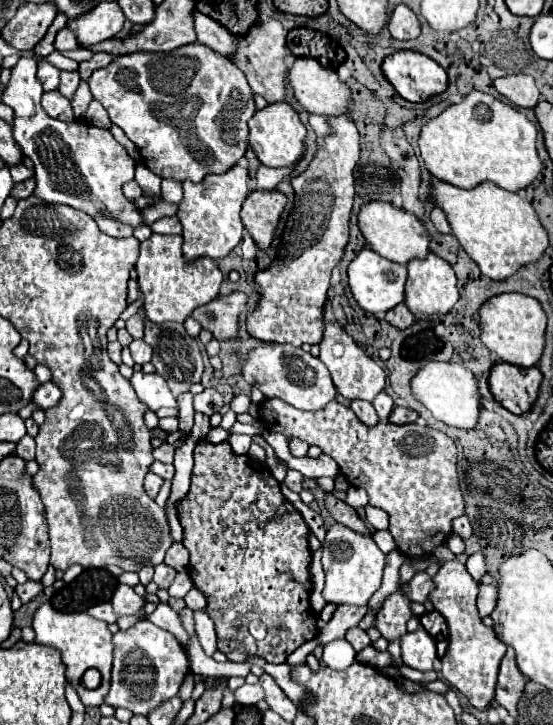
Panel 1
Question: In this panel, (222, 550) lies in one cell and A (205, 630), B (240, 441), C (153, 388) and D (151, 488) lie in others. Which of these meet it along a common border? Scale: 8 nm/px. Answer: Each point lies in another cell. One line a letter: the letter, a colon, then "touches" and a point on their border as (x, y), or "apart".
A: touches (214, 627)
B: touches (234, 450)
C: apart
D: apart

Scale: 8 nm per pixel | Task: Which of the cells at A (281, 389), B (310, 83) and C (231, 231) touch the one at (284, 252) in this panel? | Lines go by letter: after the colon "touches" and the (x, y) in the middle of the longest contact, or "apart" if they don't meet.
A: touches (283, 343)
B: touches (337, 115)
C: apart

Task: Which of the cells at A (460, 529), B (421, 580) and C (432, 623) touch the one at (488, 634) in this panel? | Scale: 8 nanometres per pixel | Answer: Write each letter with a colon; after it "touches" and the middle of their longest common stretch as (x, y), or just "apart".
A: apart
B: touches (433, 587)
C: touches (447, 630)

